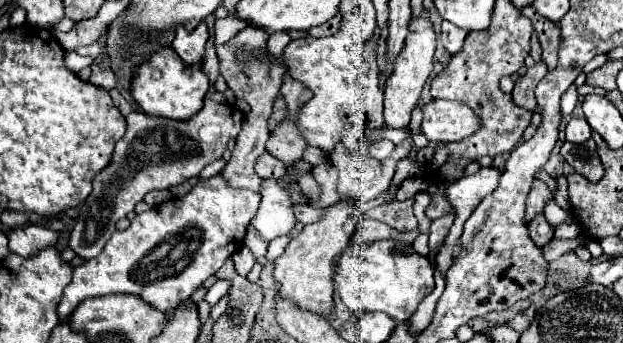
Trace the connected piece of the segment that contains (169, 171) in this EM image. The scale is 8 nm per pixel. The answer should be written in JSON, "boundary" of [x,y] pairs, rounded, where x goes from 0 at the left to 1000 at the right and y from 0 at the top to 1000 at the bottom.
{"boundary":[[[331,289],[321,329],[302,353],[273,353],[260,341],[241,341],[234,329],[209,329],[202,341],[202,394],[186,417],[183,458],[170,493],[164,493],[148,539],[148,563],[128,603],[125,644],[112,679],[109,720],[135,761],[154,749],[180,673],[186,644],[215,615],[215,598],[244,551],[273,551],[318,510],[334,475],[356,458],[366,411],[388,376],[392,335],[376,306],[356,306]]]}

